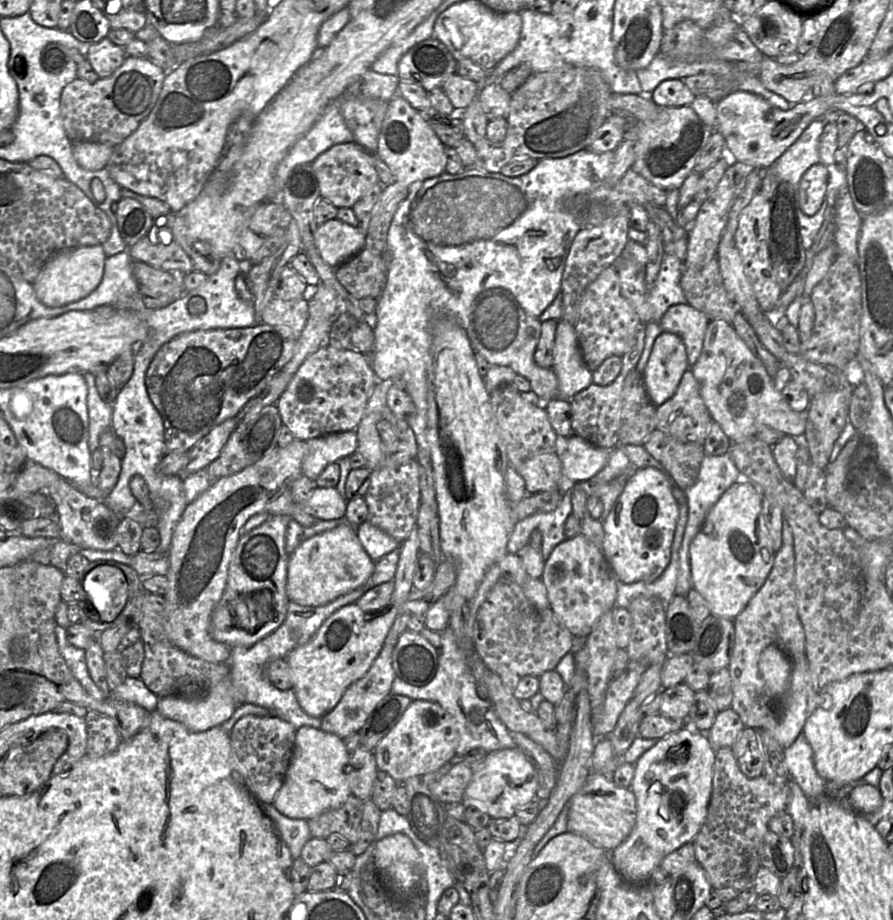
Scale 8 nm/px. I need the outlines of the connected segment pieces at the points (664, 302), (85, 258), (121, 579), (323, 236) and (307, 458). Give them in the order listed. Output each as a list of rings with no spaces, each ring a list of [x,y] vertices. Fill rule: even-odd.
[[[629,240],[621,255],[616,259],[613,266],[617,271],[620,282],[620,293],[638,314],[641,323],[660,322],[667,309],[676,304],[686,304],[686,298],[680,286],[682,274],[682,261],[675,255],[665,253],[658,275],[651,287],[645,283],[645,273],[648,257],[644,244]]]
[[[103,245],[66,249],[54,253],[32,284],[36,297],[48,307],[60,307],[83,299],[100,284],[106,256]]]
[[[100,565],[91,570],[83,579],[82,591],[84,598],[85,595],[89,596],[101,619],[107,622],[113,622],[120,615],[129,596],[128,581],[124,572],[111,565]]]
[[[334,218],[317,227],[314,240],[321,258],[336,268],[365,247],[366,233]]]
[[[355,430],[332,433],[309,439],[306,444],[302,473],[315,481],[327,465],[349,457],[357,450],[357,434]]]

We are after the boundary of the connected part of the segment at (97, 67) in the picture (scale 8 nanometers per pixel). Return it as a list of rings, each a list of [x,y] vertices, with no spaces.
[[[107,37],[90,44],[86,59],[99,78],[110,76],[124,62],[126,53],[123,47],[114,44]]]

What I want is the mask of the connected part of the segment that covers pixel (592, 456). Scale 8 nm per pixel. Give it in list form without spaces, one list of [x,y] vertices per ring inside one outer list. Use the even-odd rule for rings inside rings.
[[[573,433],[569,435],[558,446],[562,473],[560,490],[569,492],[576,483],[593,478],[608,463],[612,449],[594,446]]]

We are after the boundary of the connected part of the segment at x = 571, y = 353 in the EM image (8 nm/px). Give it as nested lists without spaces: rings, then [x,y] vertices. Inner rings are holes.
[[[564,319],[557,323],[552,369],[558,379],[557,398],[570,400],[593,383],[593,371],[583,360],[574,325]]]

